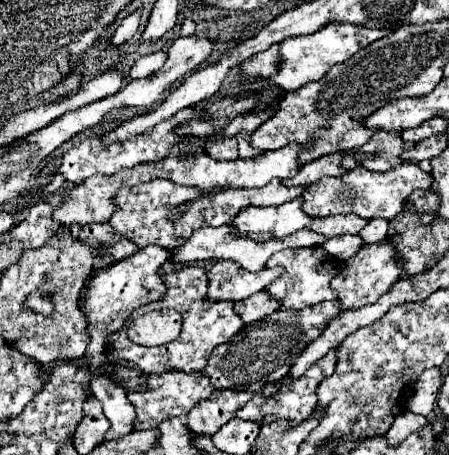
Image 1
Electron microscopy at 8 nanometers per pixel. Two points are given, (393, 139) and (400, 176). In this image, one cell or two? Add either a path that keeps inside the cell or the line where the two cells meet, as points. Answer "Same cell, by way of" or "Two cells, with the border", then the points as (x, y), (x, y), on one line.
Two cells, with the border (346, 170), (354, 169), (356, 166), (363, 166), (369, 171), (386, 173), (406, 162)

